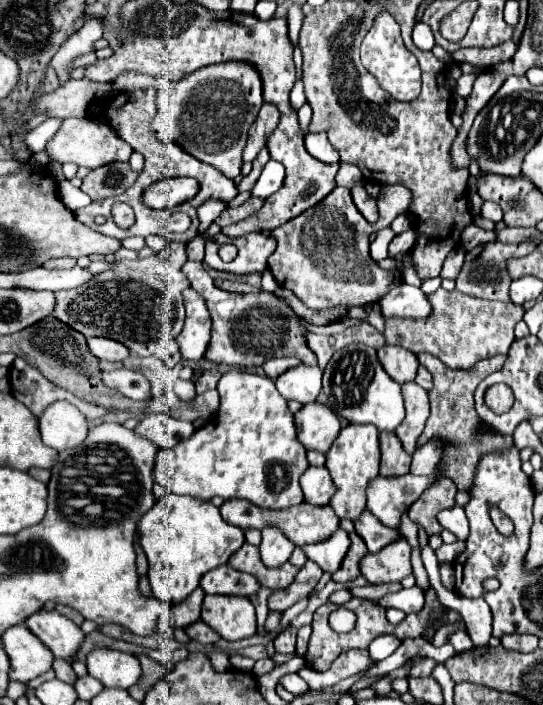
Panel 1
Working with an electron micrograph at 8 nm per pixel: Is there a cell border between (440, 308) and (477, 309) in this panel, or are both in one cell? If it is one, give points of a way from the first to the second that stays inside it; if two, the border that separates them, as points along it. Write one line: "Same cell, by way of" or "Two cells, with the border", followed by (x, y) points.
Same cell, by way of (459, 304)

